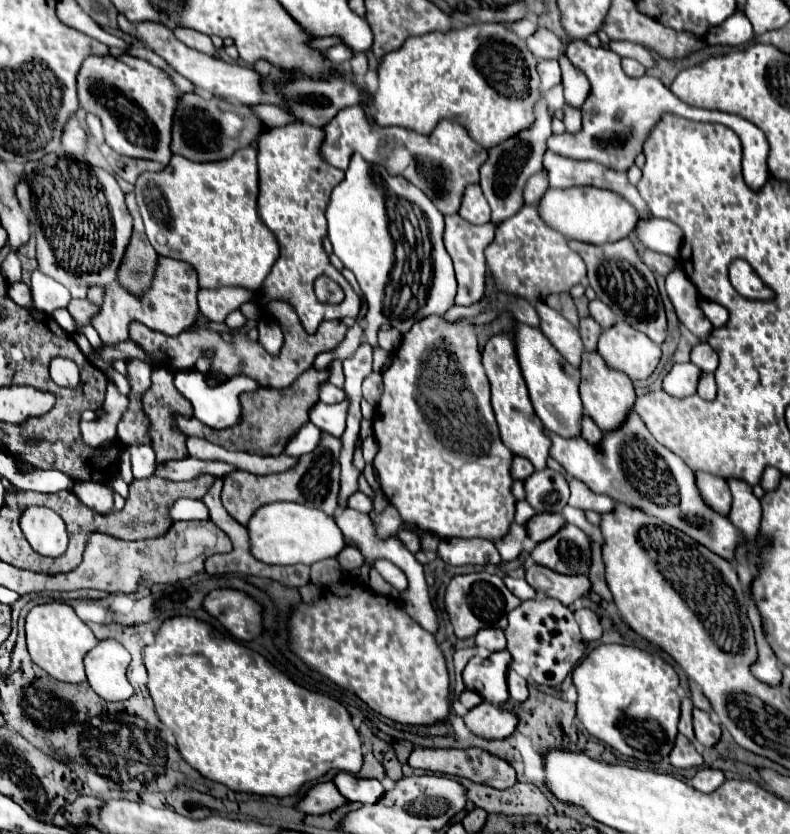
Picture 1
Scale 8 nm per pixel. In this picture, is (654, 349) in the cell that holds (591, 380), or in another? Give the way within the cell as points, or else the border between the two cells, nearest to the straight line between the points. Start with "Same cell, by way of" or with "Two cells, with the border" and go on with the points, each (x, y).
Two cells, with the border (597, 349), (598, 352), (601, 354), (601, 357), (604, 358), (604, 360), (613, 369), (619, 370), (621, 373), (627, 374), (635, 383)

